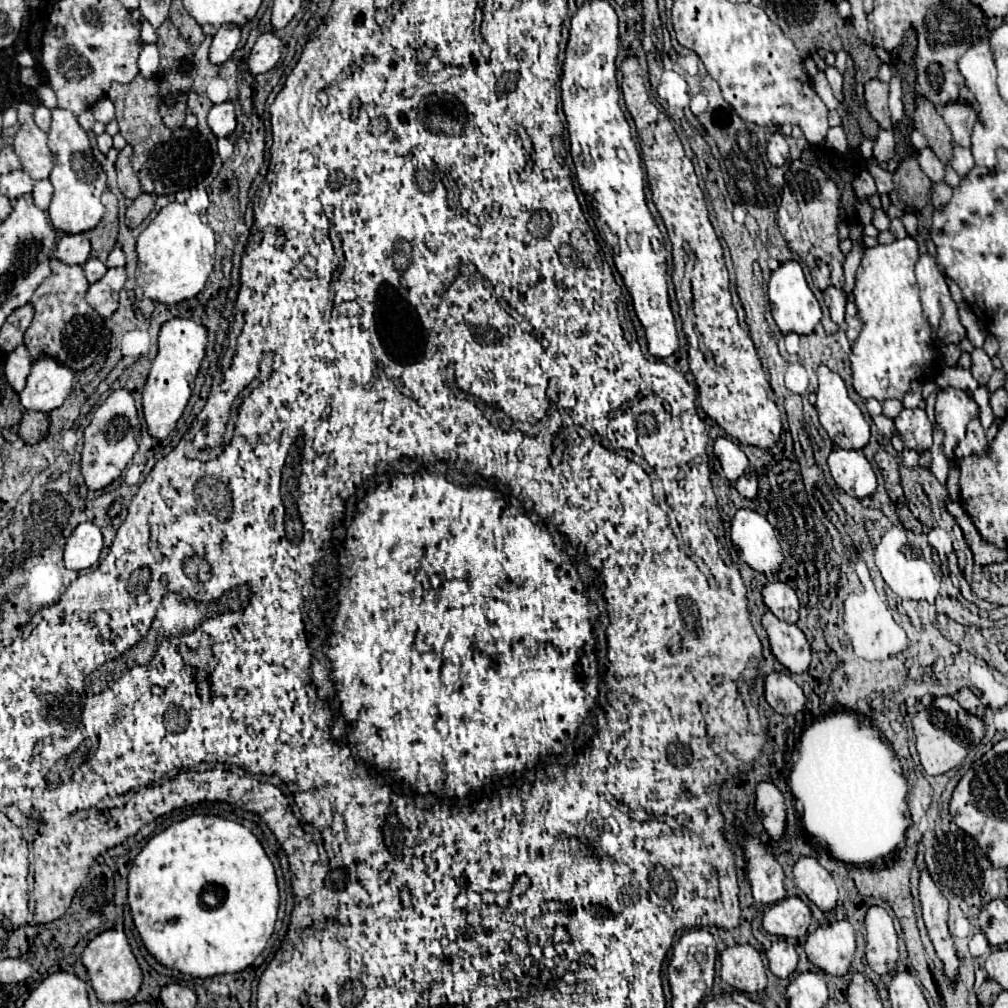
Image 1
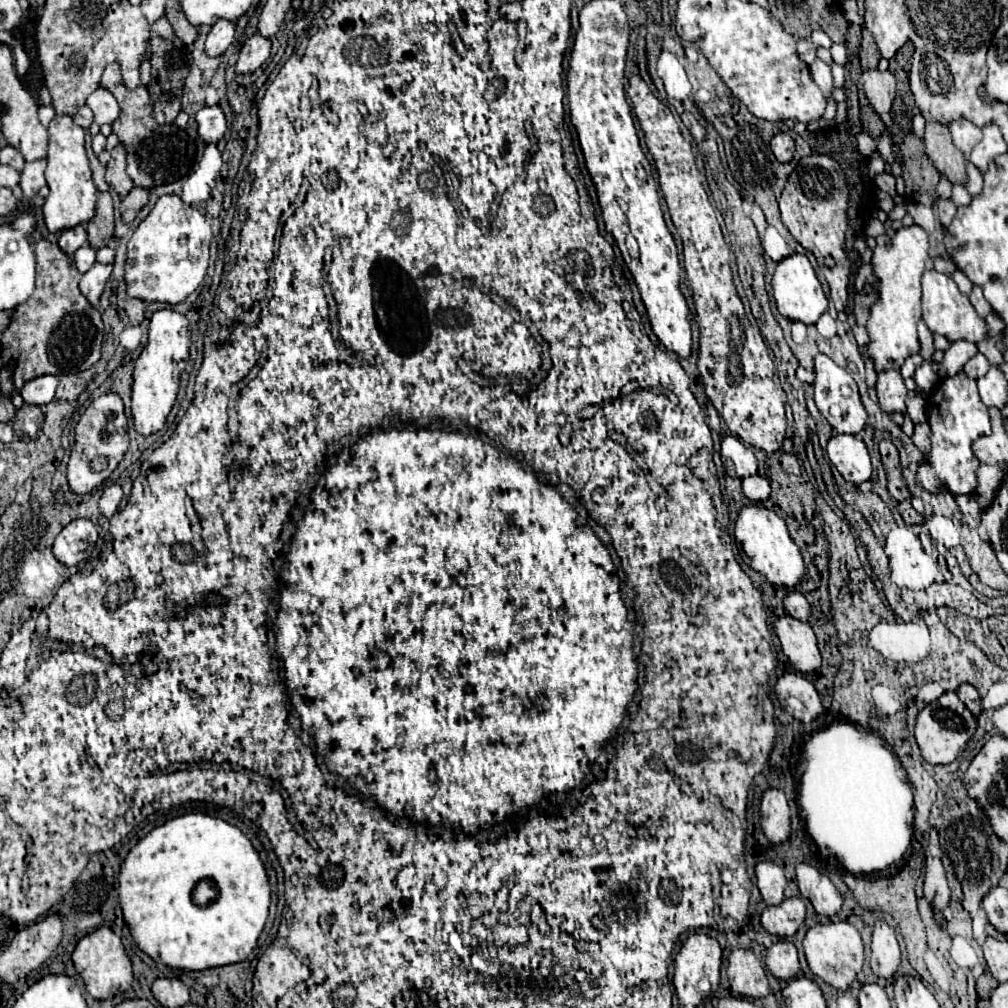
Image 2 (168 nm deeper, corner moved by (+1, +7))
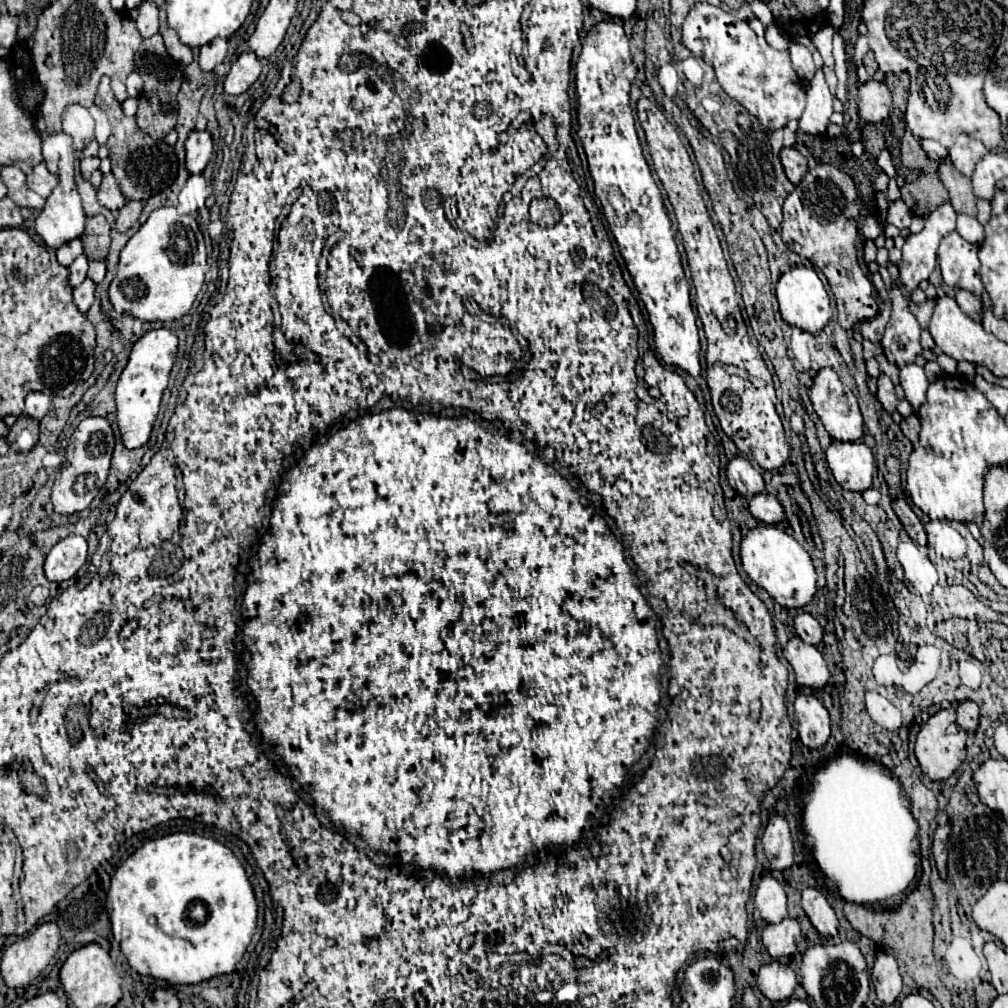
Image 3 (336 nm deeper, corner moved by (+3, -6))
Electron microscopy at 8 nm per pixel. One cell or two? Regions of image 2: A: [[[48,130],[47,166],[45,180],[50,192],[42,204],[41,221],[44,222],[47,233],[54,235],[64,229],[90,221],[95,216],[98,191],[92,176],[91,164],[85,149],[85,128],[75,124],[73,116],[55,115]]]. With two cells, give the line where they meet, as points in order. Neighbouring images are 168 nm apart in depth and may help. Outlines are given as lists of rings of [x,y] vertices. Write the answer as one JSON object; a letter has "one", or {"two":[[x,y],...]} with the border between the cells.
{"A":"one"}

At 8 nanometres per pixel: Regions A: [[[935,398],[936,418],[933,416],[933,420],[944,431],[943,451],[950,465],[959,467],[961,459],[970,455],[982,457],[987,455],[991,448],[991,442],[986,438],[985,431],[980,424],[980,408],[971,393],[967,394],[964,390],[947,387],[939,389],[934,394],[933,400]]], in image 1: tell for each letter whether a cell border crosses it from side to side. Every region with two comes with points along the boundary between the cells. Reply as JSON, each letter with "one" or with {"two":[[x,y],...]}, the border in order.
{"A":{"two":[[978,417],[975,417],[967,425],[964,436],[955,446],[954,453],[960,459]]}}

